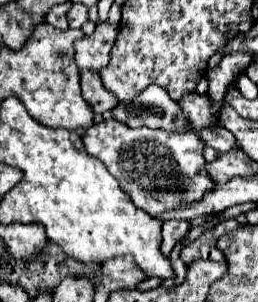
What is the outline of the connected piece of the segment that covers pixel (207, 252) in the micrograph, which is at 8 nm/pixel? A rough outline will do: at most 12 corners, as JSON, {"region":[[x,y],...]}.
{"region":[[224,220],[186,244],[180,258],[224,260],[216,240],[238,228],[236,220]]}

